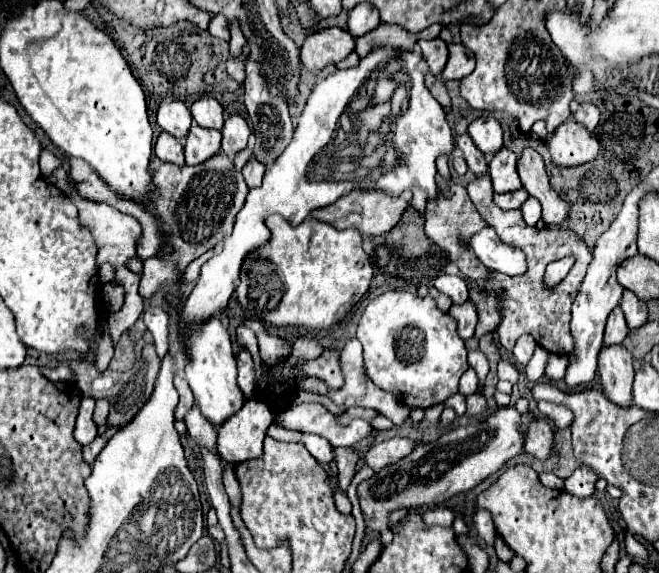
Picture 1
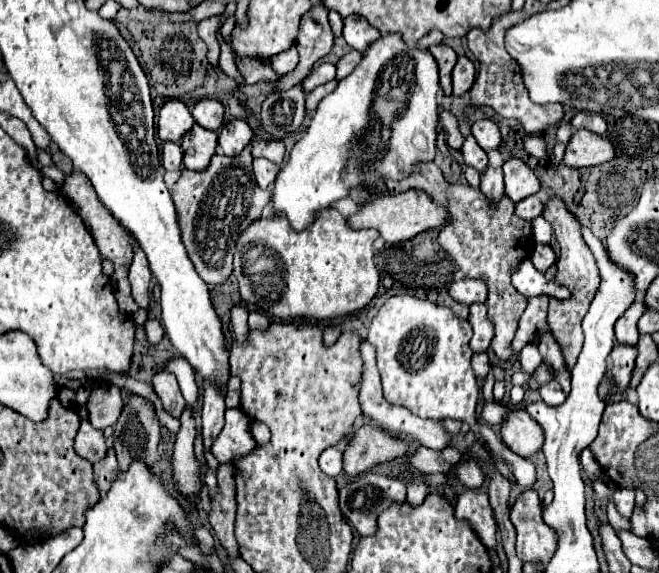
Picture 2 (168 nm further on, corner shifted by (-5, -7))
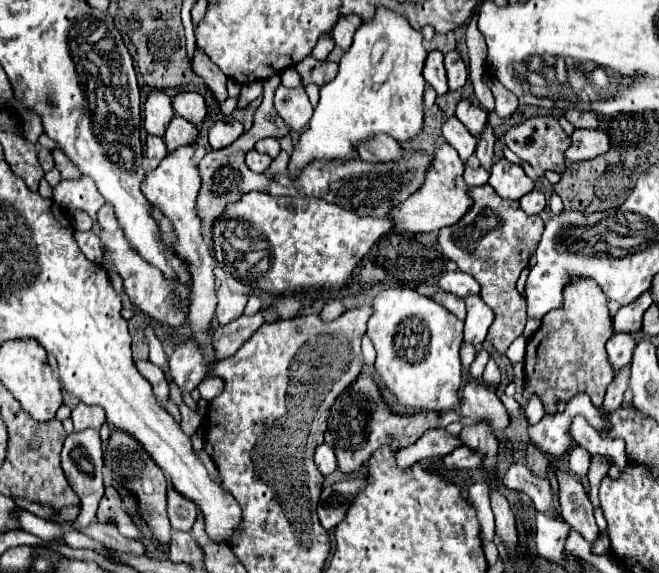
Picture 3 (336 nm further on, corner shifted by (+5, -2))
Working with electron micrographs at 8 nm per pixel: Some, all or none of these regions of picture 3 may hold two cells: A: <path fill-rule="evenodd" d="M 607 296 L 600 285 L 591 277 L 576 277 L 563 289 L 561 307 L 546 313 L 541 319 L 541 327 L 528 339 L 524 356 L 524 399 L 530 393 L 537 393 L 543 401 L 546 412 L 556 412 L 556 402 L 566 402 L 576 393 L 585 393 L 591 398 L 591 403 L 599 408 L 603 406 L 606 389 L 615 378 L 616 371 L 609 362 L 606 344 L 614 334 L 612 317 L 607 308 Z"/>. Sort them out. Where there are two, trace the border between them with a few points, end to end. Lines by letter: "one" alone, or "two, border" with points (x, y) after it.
A: one

